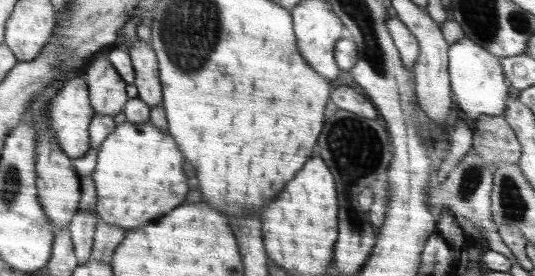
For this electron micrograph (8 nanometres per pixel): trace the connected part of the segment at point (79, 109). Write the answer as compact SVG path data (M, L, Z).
M85 76L74 77L64 82L64 87L58 92L58 96L52 100L49 108L49 124L53 132L57 133L61 148L74 158L83 157L90 150L91 140L88 140L88 126L93 120L95 109L89 96L88 80Z

